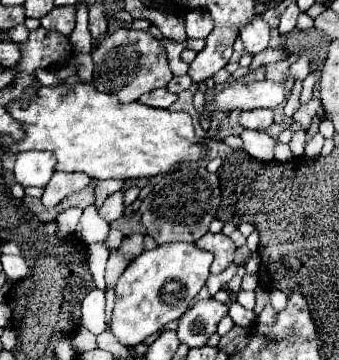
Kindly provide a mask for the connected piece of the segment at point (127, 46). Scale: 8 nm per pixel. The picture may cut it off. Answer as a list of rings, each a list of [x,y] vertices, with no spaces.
[[[117,29],[101,45],[97,45],[91,55],[95,61],[95,71],[93,71],[95,89],[117,95],[121,103],[133,103],[143,93],[149,93],[157,87],[165,87],[173,77],[167,65],[165,49],[159,45],[155,37],[147,35],[145,31]]]

